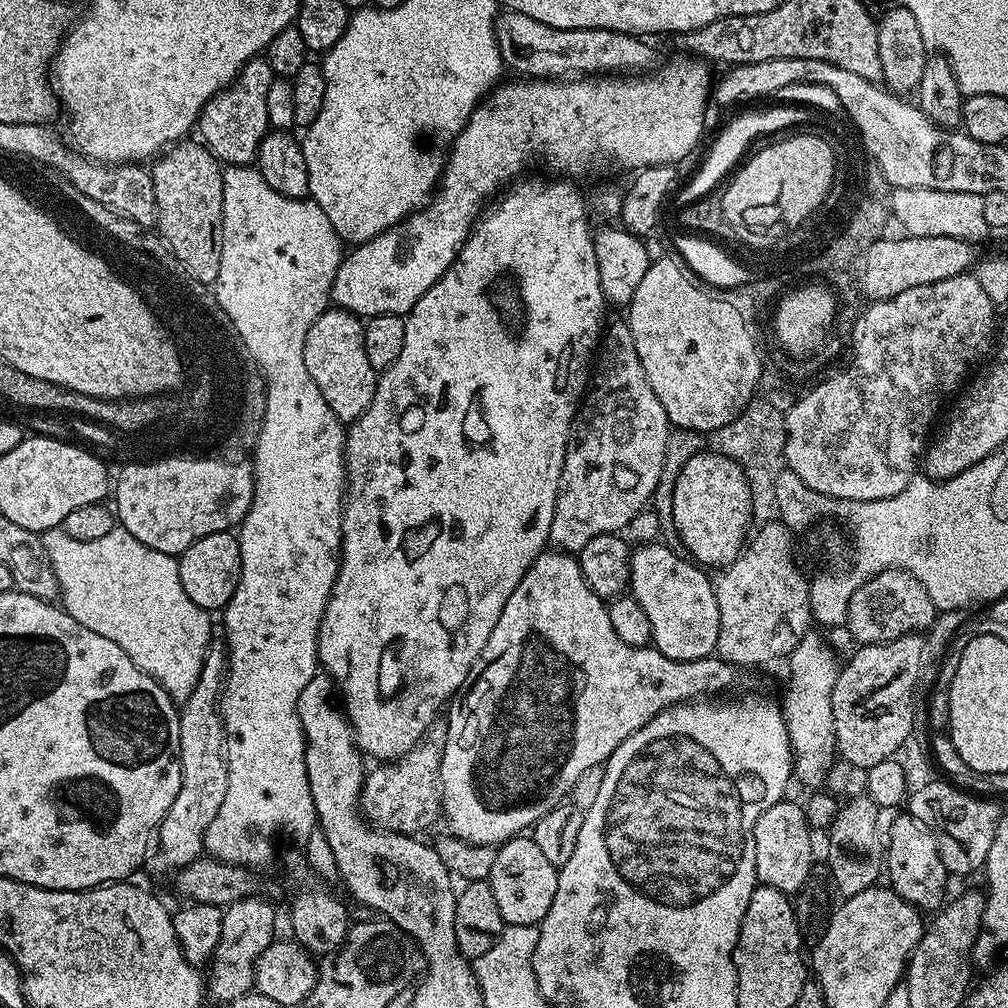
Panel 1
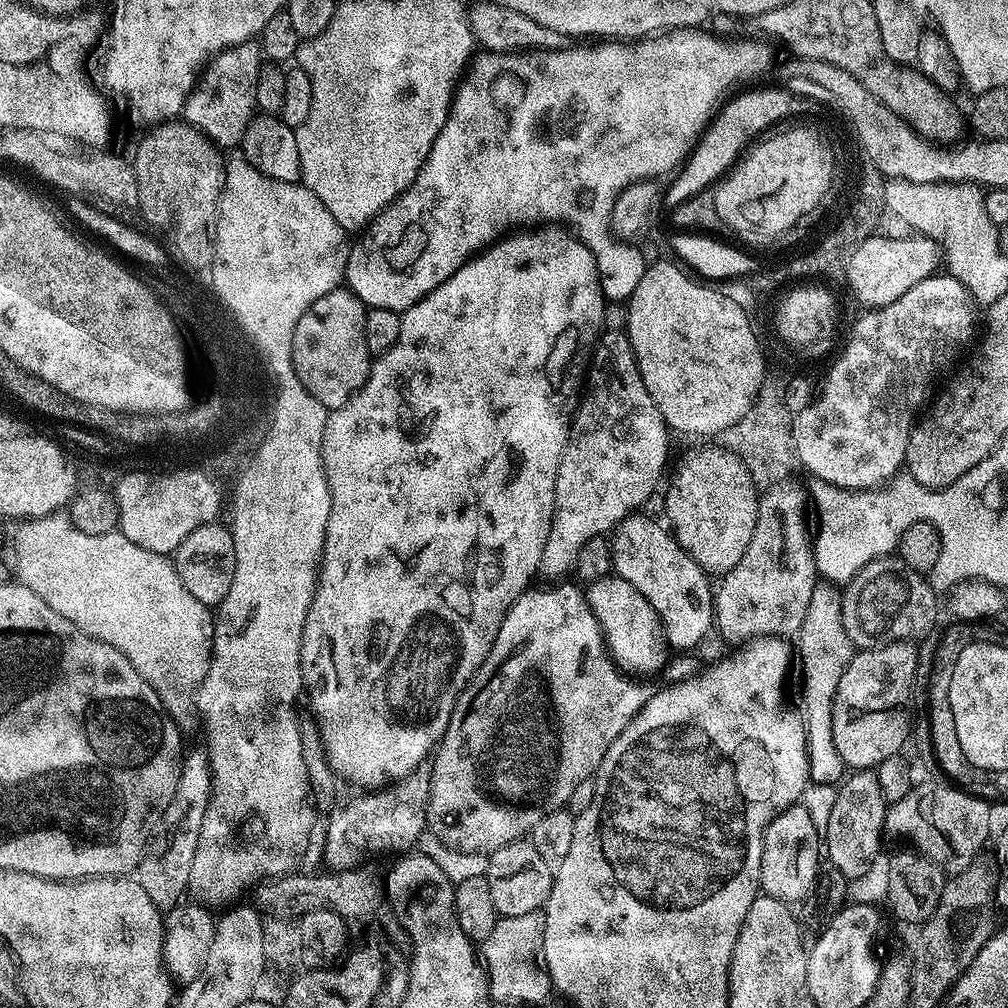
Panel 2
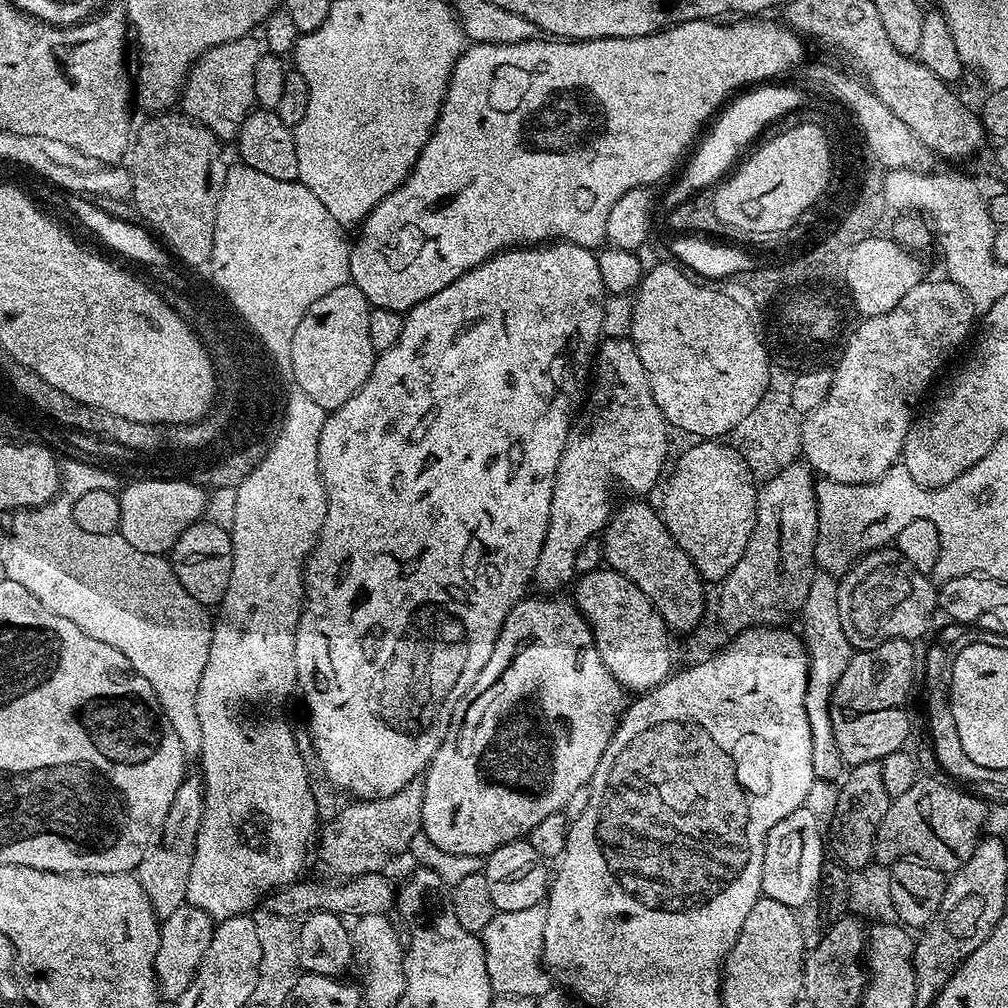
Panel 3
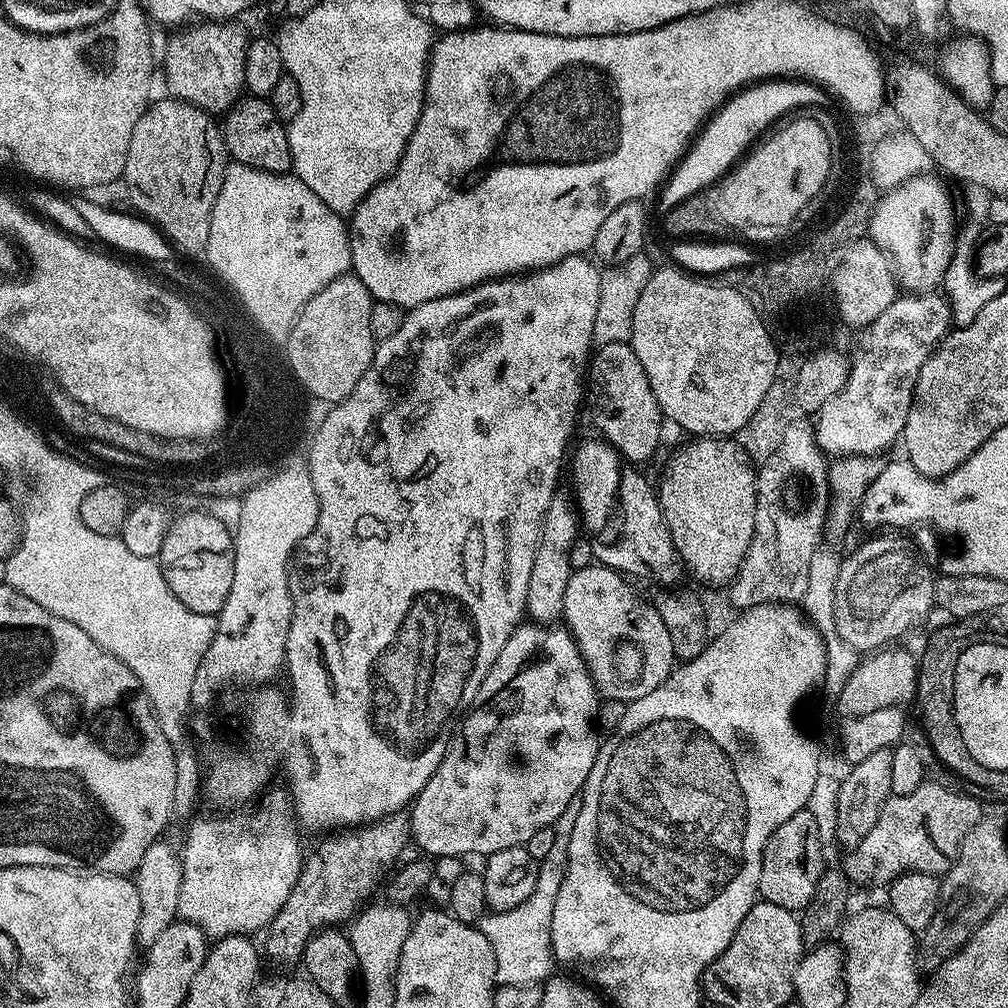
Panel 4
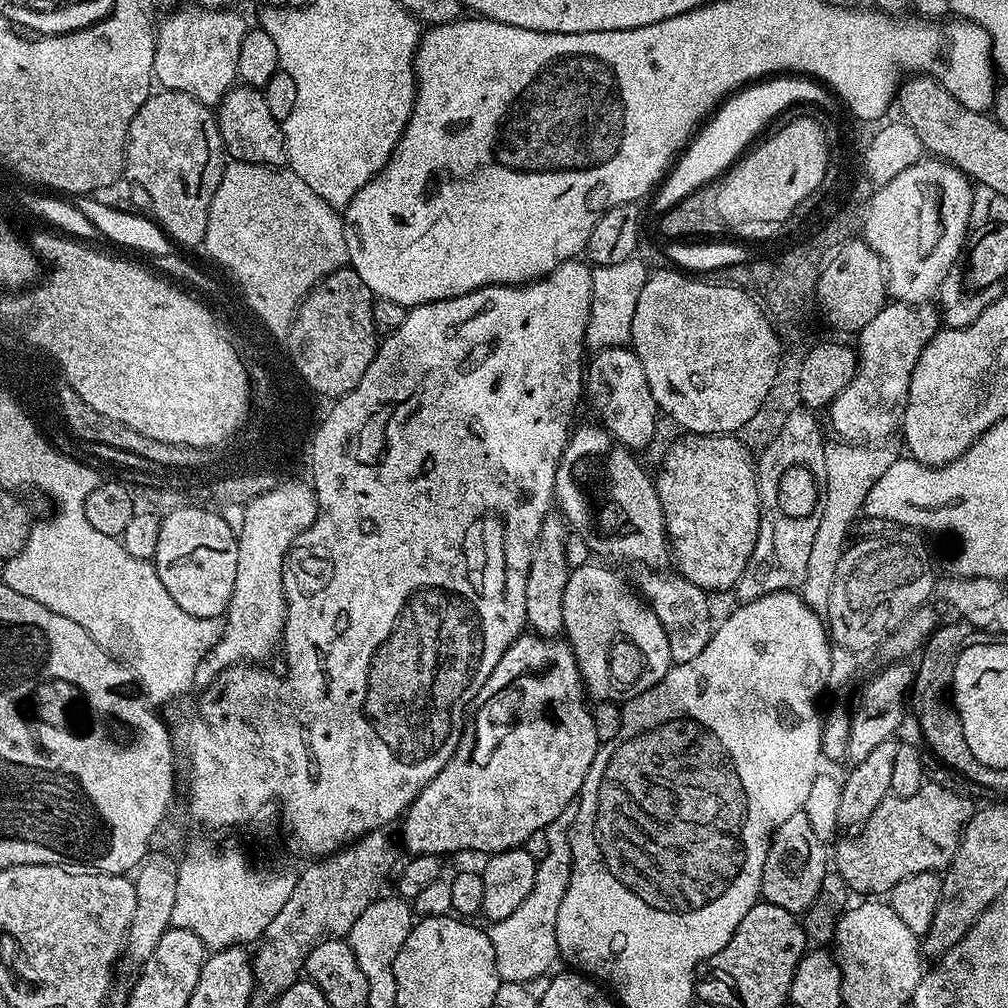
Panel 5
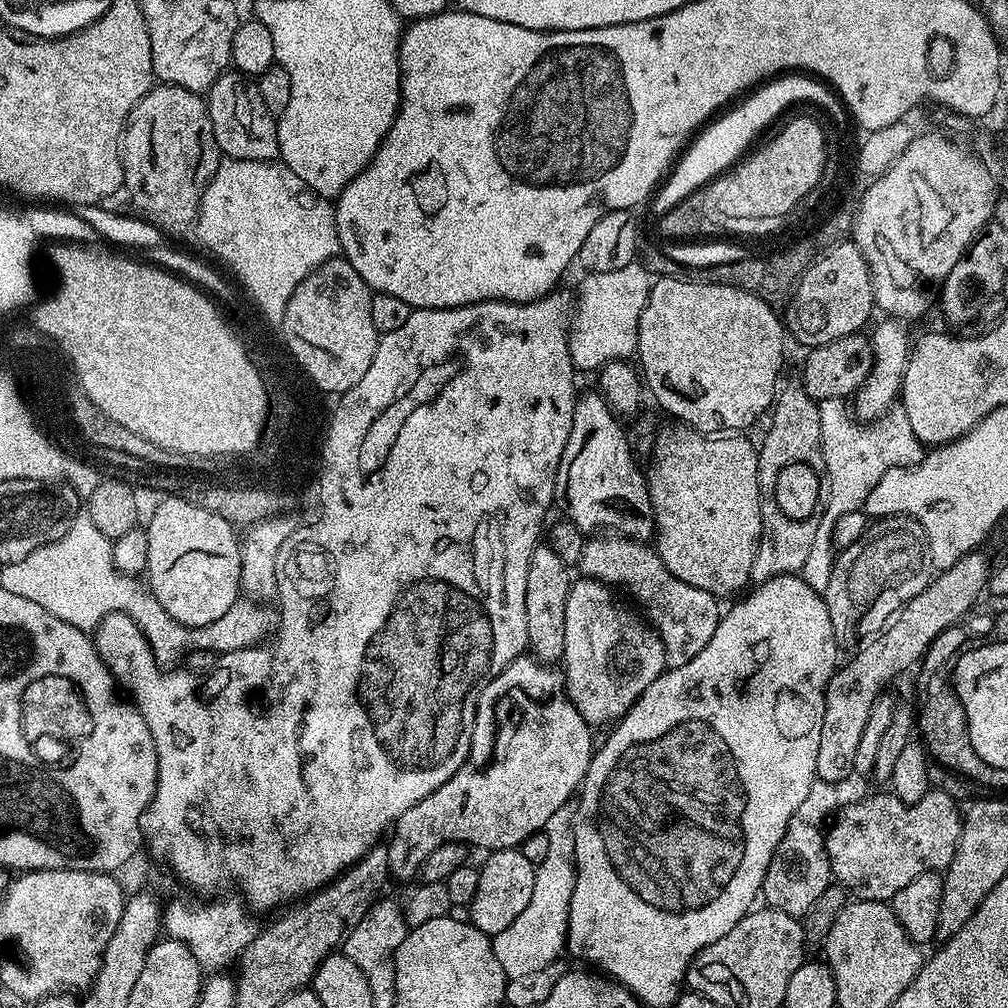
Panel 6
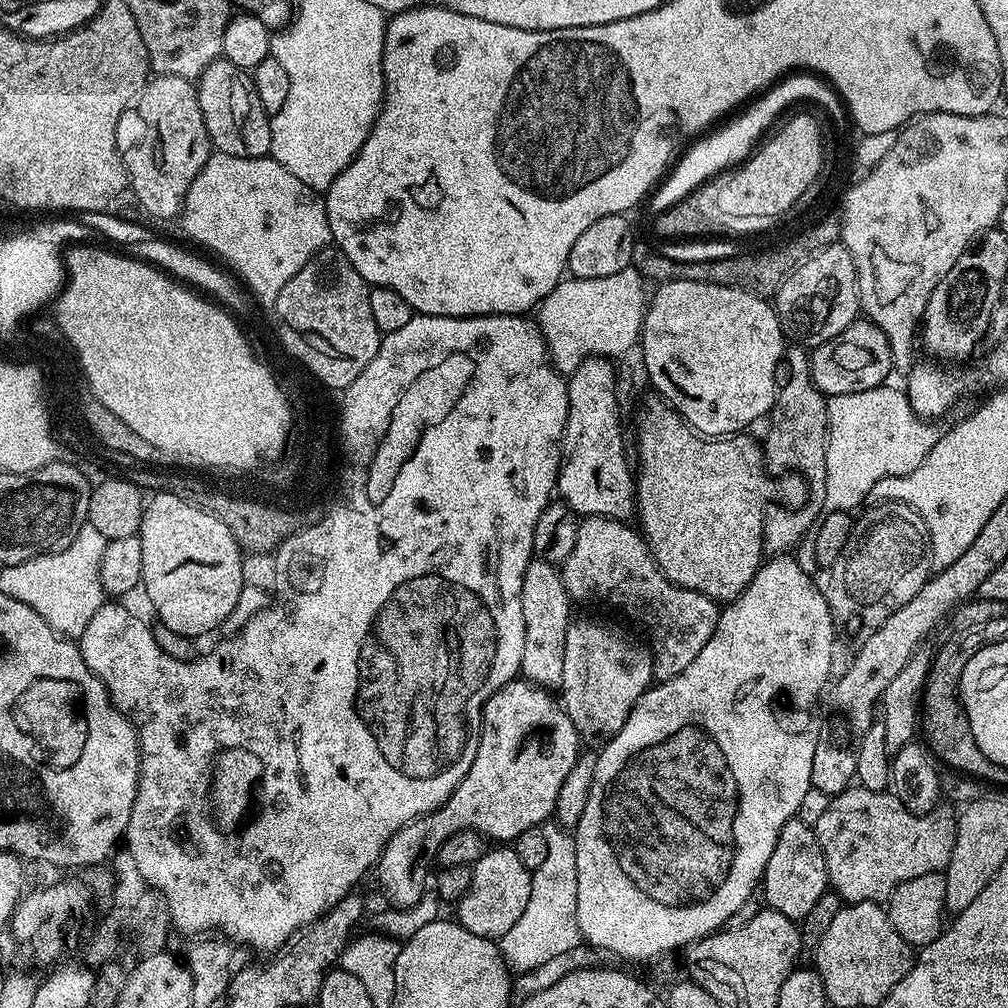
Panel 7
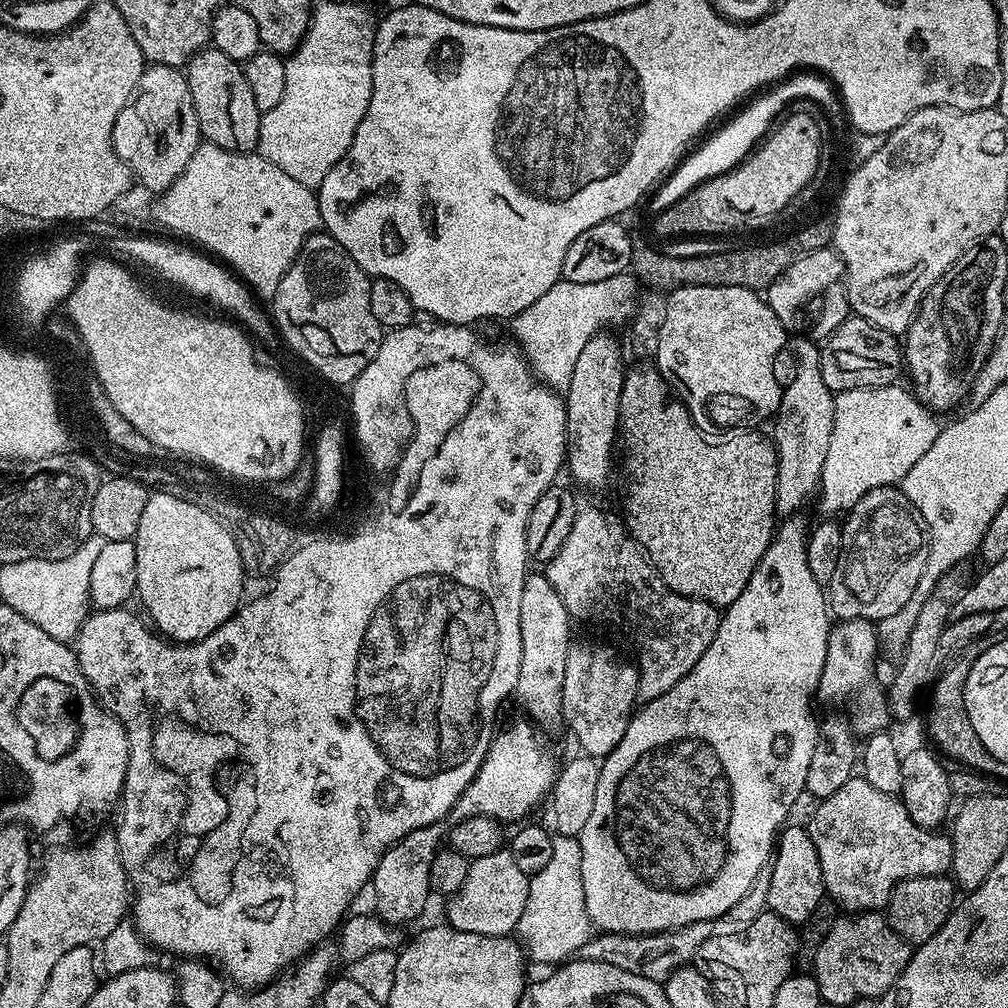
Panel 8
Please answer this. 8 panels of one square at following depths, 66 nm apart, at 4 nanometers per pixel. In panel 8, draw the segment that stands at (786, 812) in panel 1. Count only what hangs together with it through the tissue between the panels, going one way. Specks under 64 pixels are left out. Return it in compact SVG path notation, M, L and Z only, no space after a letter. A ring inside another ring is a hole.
M785 827L779 833L774 845L774 874L771 875L767 907L775 916L780 916L787 924L802 926L814 914L814 910L825 899L822 866L818 862L818 850L810 838L807 827Z

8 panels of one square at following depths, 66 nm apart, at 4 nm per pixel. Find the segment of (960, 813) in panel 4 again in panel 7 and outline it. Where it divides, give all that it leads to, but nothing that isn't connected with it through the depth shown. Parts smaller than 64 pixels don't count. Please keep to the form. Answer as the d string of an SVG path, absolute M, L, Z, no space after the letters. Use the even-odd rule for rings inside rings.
M859 786L847 788L831 797L822 818L814 827L818 846L822 846L826 858L831 891L841 901L850 904L887 901L888 895L902 882L910 882L910 878L918 878L918 874L943 872L948 867L956 841L956 816L948 813L944 806L937 806L925 816L919 816L906 810L906 806L902 806L900 799L891 791L875 792Z

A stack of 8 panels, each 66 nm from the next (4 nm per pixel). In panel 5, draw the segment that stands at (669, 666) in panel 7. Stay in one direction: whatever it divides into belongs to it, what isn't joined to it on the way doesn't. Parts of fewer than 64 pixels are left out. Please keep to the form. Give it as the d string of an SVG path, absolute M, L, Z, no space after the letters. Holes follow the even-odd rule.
M648 570L643 574L645 576L640 580L640 588L638 584L638 592L666 630L673 664L690 662L690 658L695 658L697 654L702 654L702 650L706 650L706 642L710 642L714 631L712 608L708 605L709 593L694 586L694 582L684 576L668 570Z

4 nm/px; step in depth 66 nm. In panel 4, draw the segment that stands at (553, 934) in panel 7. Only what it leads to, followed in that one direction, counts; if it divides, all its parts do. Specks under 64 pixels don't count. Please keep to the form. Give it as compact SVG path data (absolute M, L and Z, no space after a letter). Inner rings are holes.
M579 796L570 798L570 806L562 810L555 822L556 837L550 854L539 861L538 882L534 884L534 894L522 902L522 906L514 906L514 910L505 912L489 911L479 922L481 934L490 942L490 950L494 950L494 966L496 967L497 985L526 986L543 985L554 972L554 957L550 930L554 922L554 898L558 898L558 890L562 886L562 878L568 870L568 843L574 830L574 822L578 822L578 813L582 810Z

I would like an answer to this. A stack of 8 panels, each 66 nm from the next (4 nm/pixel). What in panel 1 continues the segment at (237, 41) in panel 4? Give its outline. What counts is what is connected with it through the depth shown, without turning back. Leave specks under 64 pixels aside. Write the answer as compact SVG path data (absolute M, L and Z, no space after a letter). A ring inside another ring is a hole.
M267 59L248 61L240 70L240 75L231 85L212 96L200 111L198 121L199 139L212 151L221 165L251 165L256 159L262 138L270 131L266 114L266 94L270 90L274 75Z

